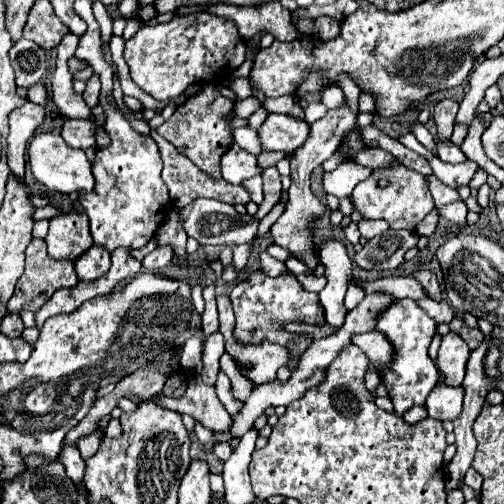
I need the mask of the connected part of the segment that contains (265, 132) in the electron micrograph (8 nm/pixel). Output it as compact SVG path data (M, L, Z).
M270 114L258 130L262 150L296 152L310 136L310 124L288 114Z

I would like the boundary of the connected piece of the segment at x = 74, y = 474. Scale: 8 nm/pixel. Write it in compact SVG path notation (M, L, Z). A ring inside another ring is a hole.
M74 446L62 448L58 460L64 464L66 476L68 476L76 486L84 486L84 470L86 470L86 464L84 464L84 460L80 458L78 448L74 448Z

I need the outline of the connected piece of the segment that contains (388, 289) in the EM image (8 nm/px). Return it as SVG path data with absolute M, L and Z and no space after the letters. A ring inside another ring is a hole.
M404 276L404 278L380 278L376 282L362 282L366 292L384 292L392 294L396 298L428 298L424 286L414 278L414 276Z

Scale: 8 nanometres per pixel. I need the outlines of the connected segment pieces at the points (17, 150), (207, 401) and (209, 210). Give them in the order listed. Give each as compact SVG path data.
M26 102L24 106L12 110L10 114L10 136L8 136L8 166L12 174L20 180L24 178L26 168L26 148L34 138L38 128L46 120L46 108L34 102Z
M204 382L190 384L182 398L168 398L162 394L160 400L162 400L162 406L176 410L180 414L190 414L194 420L202 422L206 428L212 428L214 432L226 434L232 428L230 414L218 400L214 388Z
M200 198L200 200L194 200L192 204L188 204L182 210L182 220L184 220L186 234L196 238L198 244L202 244L202 246L206 246L206 244L218 244L218 246L248 244L256 238L258 224L260 224L260 220L250 216L248 212L238 214L232 204L224 204L220 200L210 200L210 198Z

